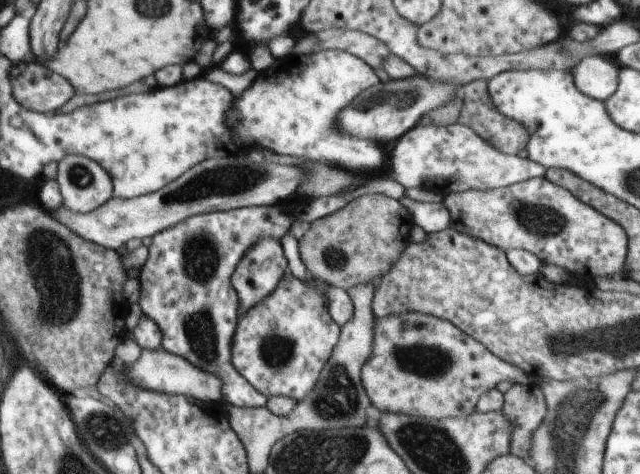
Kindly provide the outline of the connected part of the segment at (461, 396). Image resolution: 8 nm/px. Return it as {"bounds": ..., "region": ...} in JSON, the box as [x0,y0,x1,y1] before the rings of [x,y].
{"bounds":[360,312,534,419],"region":[[[420,312],[390,314],[374,321],[371,357],[360,379],[371,405],[380,412],[440,419],[471,414],[479,398],[500,381],[531,384],[534,376],[492,355],[483,344],[449,321]]]}

